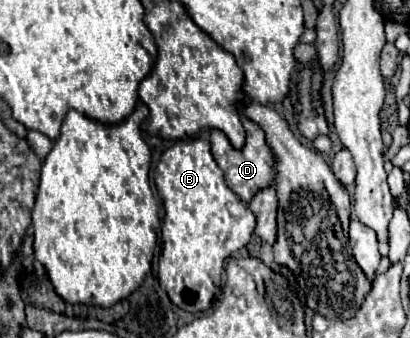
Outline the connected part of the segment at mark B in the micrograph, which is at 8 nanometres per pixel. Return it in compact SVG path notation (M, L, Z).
M206 138L178 140L168 148L156 166L154 182L166 212L158 282L178 308L186 312L208 310L220 288L224 260L250 242L256 218L248 204L226 186Z

